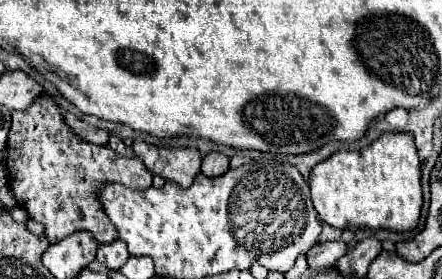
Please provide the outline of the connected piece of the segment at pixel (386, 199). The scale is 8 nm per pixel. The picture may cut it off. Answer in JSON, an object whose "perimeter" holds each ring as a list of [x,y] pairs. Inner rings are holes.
{"perimeter":[[[383,133],[377,141],[361,151],[337,151],[329,159],[317,163],[311,171],[311,199],[321,221],[337,229],[389,229],[397,233],[413,231],[419,225],[423,207],[421,161],[417,157],[411,133]]]}

